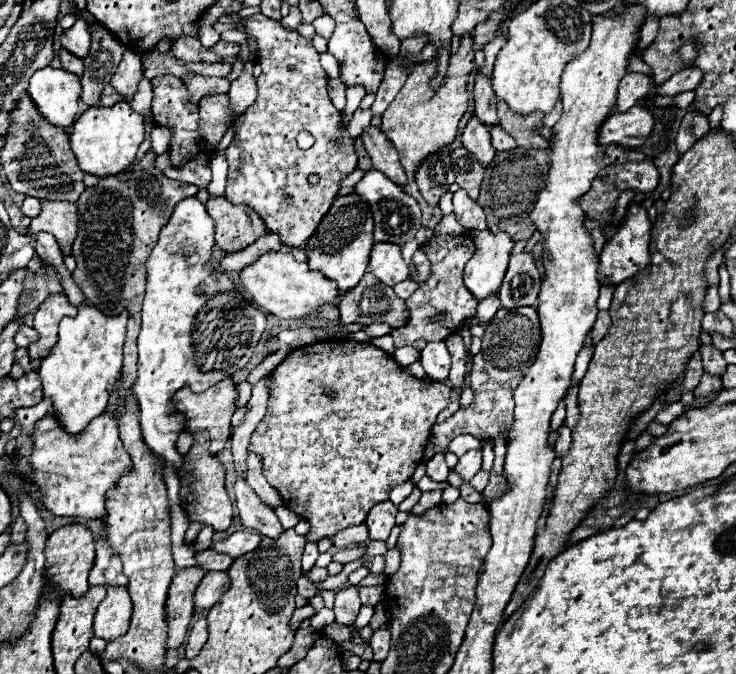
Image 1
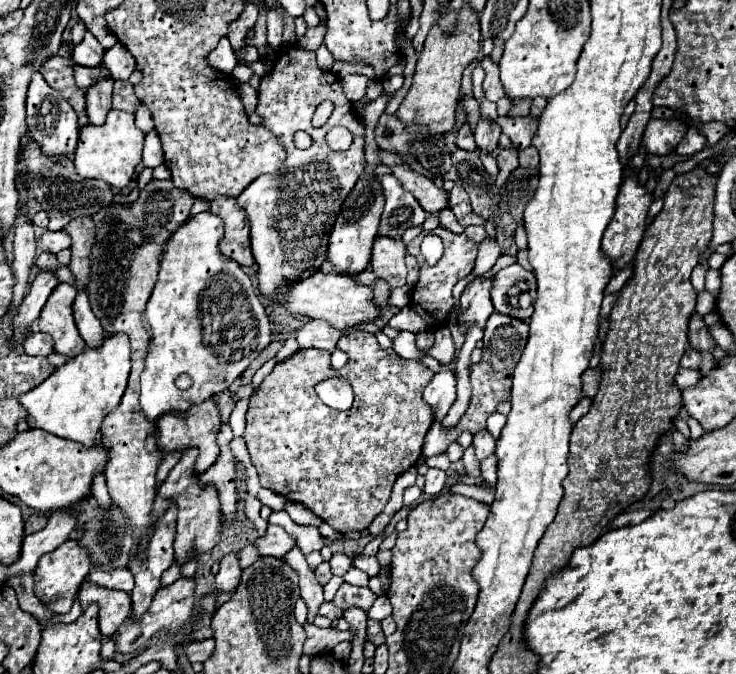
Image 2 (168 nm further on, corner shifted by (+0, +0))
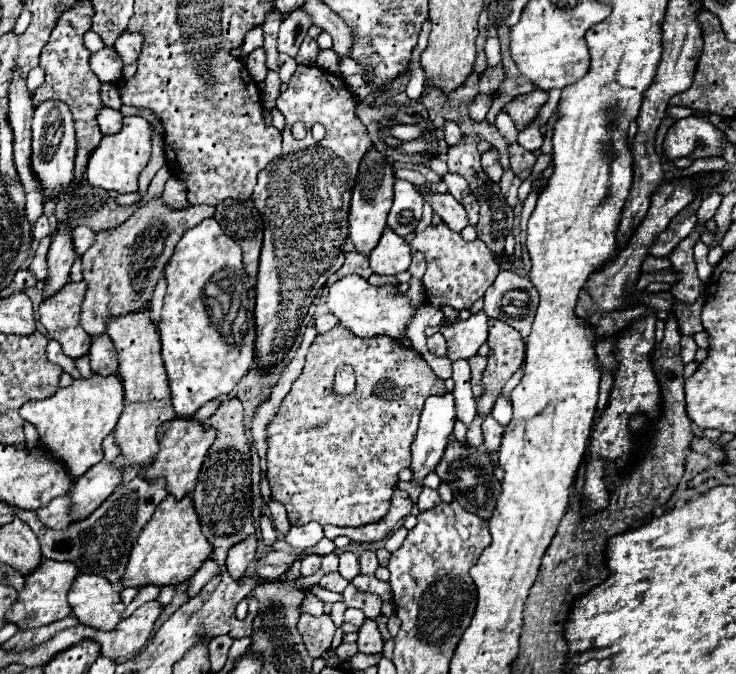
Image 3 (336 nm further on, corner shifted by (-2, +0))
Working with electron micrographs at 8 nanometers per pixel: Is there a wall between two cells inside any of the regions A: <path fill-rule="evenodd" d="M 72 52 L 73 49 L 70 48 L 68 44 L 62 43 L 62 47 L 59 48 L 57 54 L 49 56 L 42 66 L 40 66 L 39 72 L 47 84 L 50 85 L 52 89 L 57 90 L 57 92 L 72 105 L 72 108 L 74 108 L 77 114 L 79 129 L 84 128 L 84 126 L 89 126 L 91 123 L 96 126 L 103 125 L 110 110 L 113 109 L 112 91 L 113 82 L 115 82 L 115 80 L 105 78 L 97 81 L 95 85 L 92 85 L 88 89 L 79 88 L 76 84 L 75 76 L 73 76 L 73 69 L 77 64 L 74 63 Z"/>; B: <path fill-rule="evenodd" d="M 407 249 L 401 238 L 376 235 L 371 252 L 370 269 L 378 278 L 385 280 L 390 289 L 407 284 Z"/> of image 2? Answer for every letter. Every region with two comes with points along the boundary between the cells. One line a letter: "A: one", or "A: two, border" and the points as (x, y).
A: two, border (87, 89), (84, 93), (84, 103), (86, 115), (91, 122)
B: one

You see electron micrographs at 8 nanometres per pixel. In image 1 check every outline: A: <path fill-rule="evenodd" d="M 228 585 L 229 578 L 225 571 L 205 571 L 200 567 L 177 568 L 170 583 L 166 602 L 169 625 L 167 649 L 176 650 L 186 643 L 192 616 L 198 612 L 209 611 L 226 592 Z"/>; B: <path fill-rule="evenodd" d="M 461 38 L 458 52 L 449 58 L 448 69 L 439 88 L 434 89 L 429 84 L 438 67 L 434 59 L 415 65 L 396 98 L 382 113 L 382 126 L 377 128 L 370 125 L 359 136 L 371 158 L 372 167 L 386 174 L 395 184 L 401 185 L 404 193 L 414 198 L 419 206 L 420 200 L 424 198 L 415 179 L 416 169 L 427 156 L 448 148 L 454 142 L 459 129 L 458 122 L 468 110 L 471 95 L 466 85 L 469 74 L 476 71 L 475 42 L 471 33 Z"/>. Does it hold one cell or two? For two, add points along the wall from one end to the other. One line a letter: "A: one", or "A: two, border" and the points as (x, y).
A: two, border (205, 571), (193, 591), (192, 607), (195, 612)
B: two, border (380, 127), (385, 137), (396, 150), (399, 162), (403, 167), (406, 179), (402, 185)

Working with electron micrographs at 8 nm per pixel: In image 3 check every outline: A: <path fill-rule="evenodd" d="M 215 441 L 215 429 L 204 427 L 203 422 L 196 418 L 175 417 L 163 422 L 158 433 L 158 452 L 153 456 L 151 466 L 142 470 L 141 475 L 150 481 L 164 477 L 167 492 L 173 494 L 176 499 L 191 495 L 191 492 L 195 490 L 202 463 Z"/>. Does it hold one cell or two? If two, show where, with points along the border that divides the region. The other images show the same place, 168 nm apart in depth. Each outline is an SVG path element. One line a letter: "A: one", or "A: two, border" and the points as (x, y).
A: one

